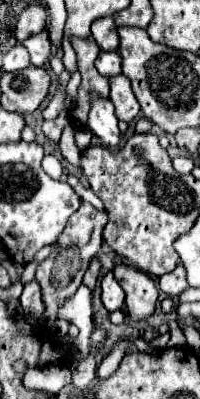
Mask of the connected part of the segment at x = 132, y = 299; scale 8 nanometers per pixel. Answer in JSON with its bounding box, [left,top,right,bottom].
[113,265,159,321]

